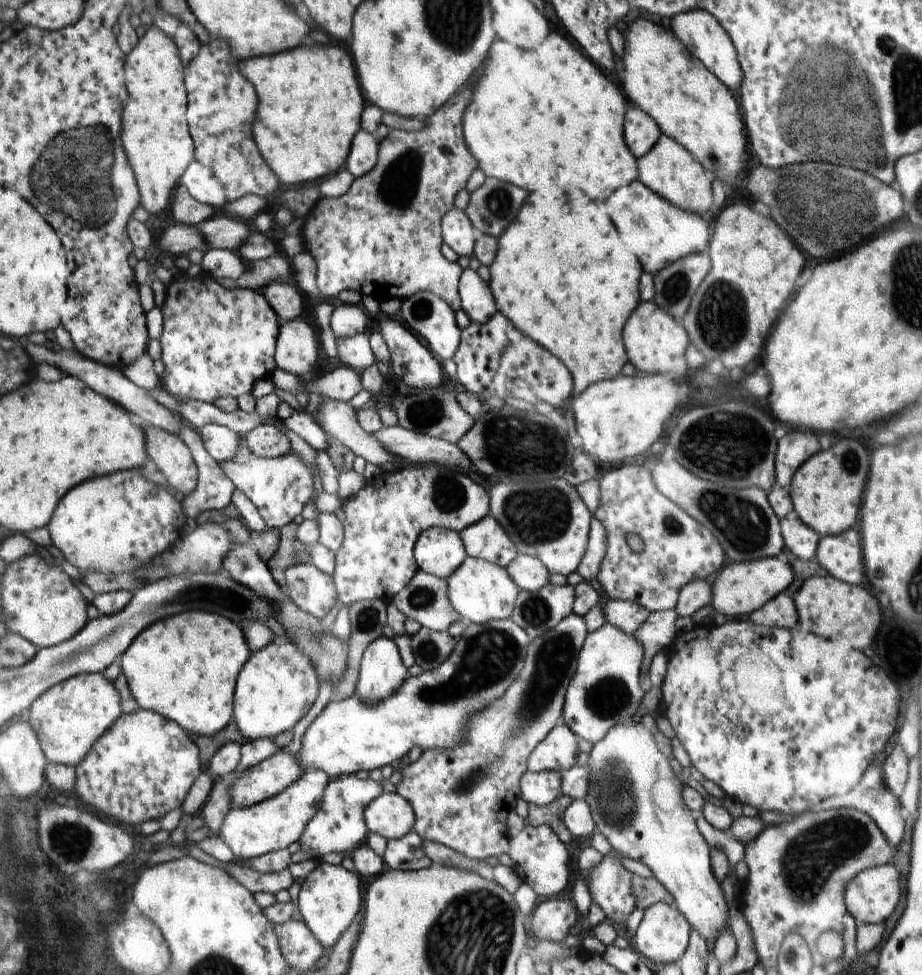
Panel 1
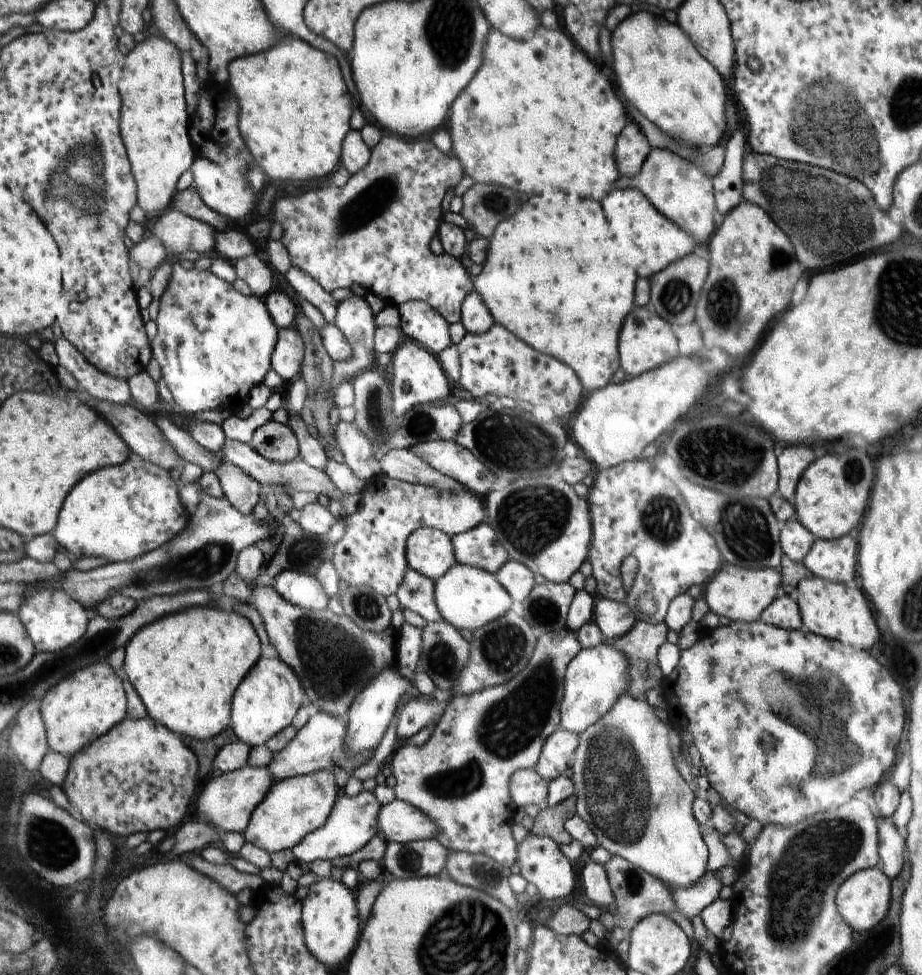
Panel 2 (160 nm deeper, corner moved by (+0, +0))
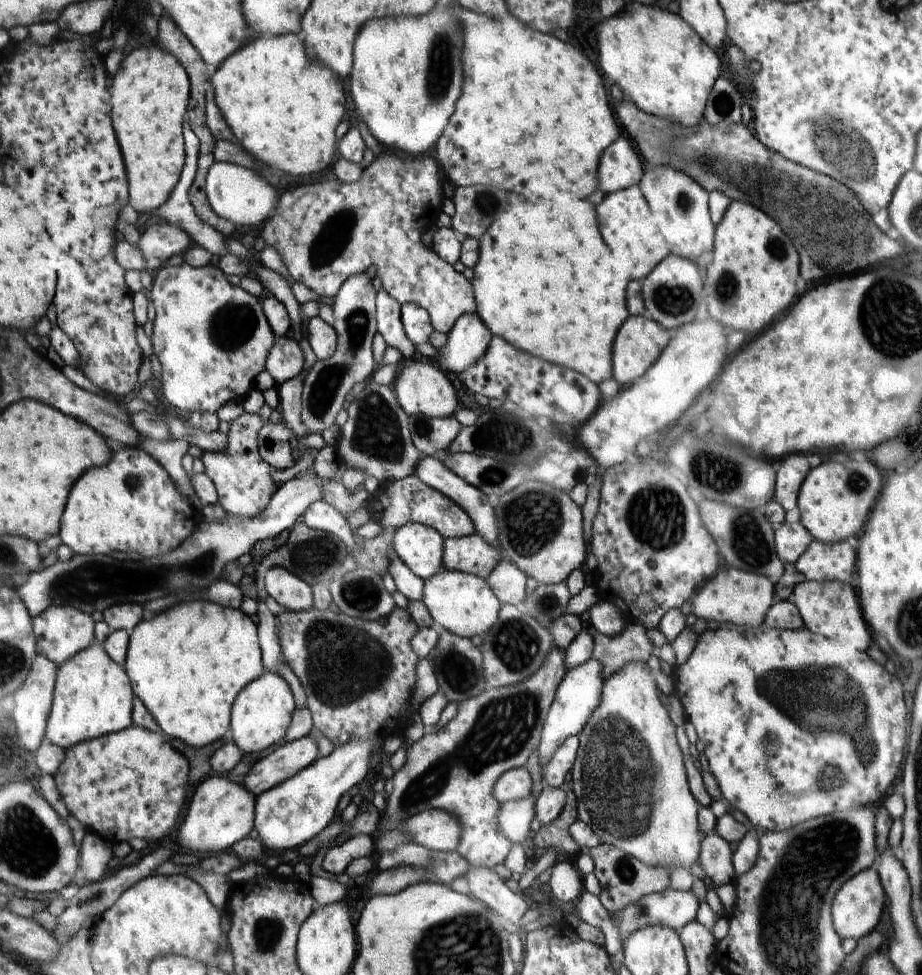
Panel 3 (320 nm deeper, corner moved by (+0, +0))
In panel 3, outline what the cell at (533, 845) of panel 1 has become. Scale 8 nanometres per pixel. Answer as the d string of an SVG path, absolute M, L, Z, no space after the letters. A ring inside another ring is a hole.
M556 861L552 866L552 875L545 890L554 894L560 904L575 901L583 891L583 881L577 869L567 862Z

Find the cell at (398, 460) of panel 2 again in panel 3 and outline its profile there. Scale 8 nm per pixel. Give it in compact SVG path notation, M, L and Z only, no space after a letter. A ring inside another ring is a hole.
M431 455L421 456L413 474L416 475L422 482L434 487L438 492L445 493L450 500L455 501L458 505L461 505L461 507L469 513L470 518L472 518L473 523L475 524L476 532L481 534L481 536L493 545L494 548L500 550L500 534L498 532L498 523L495 517L494 505L492 505L490 499L481 490L478 490L478 488L472 486L463 478L460 478L456 473L448 470L440 458L436 458Z

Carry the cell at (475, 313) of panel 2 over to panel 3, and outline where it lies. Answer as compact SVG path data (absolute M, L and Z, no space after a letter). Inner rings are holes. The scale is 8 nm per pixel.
M477 313L462 315L447 334L443 347L437 349L437 360L442 372L450 372L460 381L464 371L475 365L486 352L492 334Z

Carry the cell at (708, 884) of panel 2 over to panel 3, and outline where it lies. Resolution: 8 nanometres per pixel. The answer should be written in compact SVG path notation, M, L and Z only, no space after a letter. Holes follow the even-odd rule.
M669 888L666 891L646 895L640 902L629 904L628 907L615 911L615 919L611 920L620 932L622 943L631 935L631 933L640 930L648 925L662 925L678 932L682 927L696 919L698 912L698 899L689 891L677 891Z

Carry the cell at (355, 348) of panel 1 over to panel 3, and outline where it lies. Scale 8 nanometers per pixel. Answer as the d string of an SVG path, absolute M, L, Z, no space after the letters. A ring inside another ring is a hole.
M312 317L305 326L305 336L318 361L330 359L337 350L338 336L336 328L322 317Z

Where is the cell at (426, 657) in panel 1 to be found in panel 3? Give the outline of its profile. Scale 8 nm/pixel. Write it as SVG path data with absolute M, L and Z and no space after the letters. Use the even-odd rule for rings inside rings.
M442 630L438 644L426 658L434 663L438 686L446 694L448 702L459 703L467 698L477 697L489 687L483 669L482 651L470 641L470 638Z

